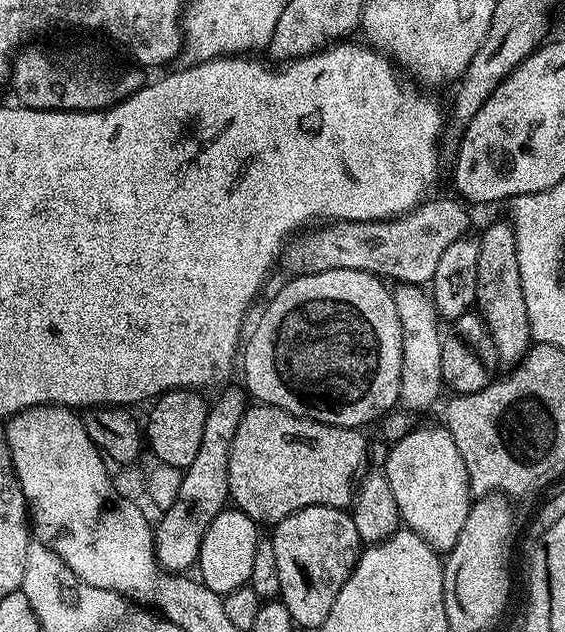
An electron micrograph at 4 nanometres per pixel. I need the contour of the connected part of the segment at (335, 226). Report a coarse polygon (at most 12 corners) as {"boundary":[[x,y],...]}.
{"boundary":[[431,200],[336,221],[283,250],[287,275],[348,269],[426,286],[470,215]]}

